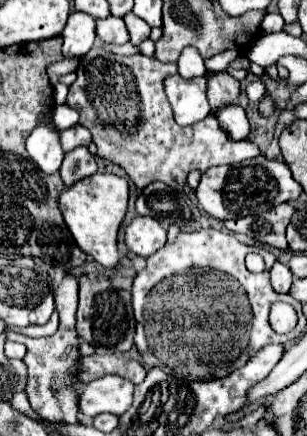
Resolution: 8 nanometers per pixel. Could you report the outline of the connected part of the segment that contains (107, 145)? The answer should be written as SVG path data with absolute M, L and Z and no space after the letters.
M92 48L80 58L78 78L68 92L66 104L80 112L80 124L92 132L98 156L118 164L140 190L160 180L180 192L192 170L206 172L210 166L240 164L260 156L254 144L230 140L212 114L198 124L180 126L164 94L166 76L176 72L176 64L164 64L144 54L118 56L102 48Z

